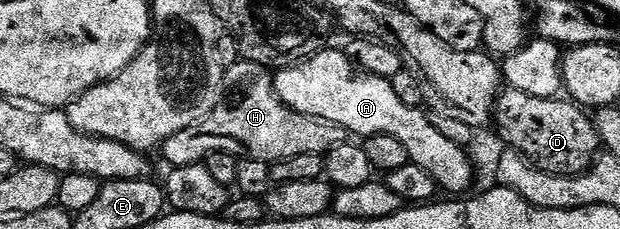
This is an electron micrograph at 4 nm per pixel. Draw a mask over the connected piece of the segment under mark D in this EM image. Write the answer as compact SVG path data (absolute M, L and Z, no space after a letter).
M507 88L496 101L496 125L497 121L498 133L509 148L523 153L544 171L561 177L577 177L585 173L600 153L593 116L569 99L540 99Z

